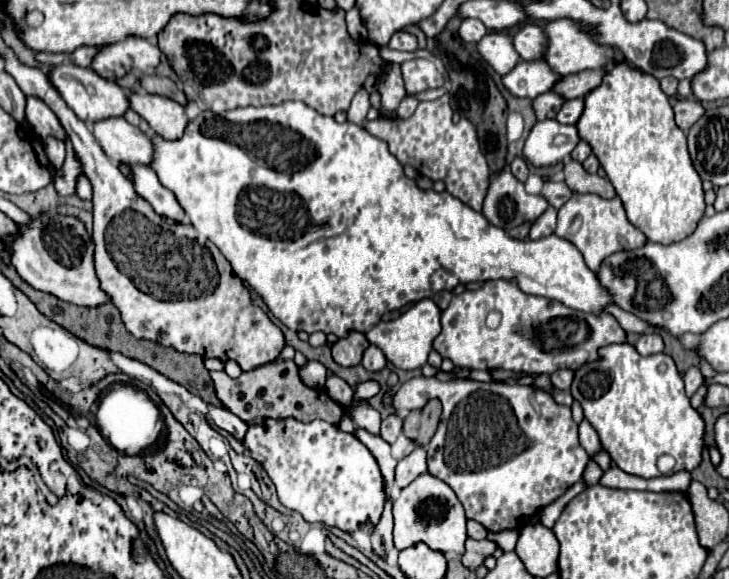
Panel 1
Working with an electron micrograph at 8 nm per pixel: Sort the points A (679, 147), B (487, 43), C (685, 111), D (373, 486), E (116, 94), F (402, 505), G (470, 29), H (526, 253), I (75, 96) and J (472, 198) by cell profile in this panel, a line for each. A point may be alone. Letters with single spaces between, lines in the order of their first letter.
A
B
C
D
E I
F
G
H
J

